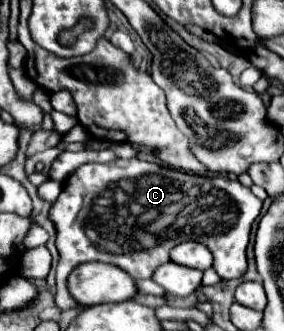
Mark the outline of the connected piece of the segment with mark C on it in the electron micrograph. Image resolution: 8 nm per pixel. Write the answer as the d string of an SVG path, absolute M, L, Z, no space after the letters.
M117 159L113 163L107 163L107 165L101 165L101 163L85 163L81 165L73 175L69 175L65 181L63 181L63 191L59 195L59 199L55 201L55 205L51 207L49 211L49 221L55 225L57 229L57 247L59 247L59 273L57 273L57 293L55 293L55 303L57 307L63 311L63 309L71 309L71 307L77 307L77 303L73 301L73 297L69 295L67 291L67 275L73 271L73 267L81 265L81 263L87 263L87 261L103 261L103 263L111 263L111 265L117 265L121 267L125 273L129 273L133 279L149 279L153 275L153 271L163 265L165 261L169 261L169 251L179 245L179 243L185 243L185 241L197 241L197 243L203 243L211 255L213 255L213 267L217 269L219 277L221 279L239 279L243 277L243 273L247 271L247 257L245 257L245 249L249 245L249 233L251 233L251 225L253 221L257 219L257 215L261 213L261 207L263 207L263 201L259 197L255 197L249 187L243 187L239 181L231 181L227 179L225 175L215 175L215 177L209 177L209 175L195 175L195 173L185 173L185 171L179 171L179 169L171 169L171 167L163 167L155 161L143 161L143 159Z

